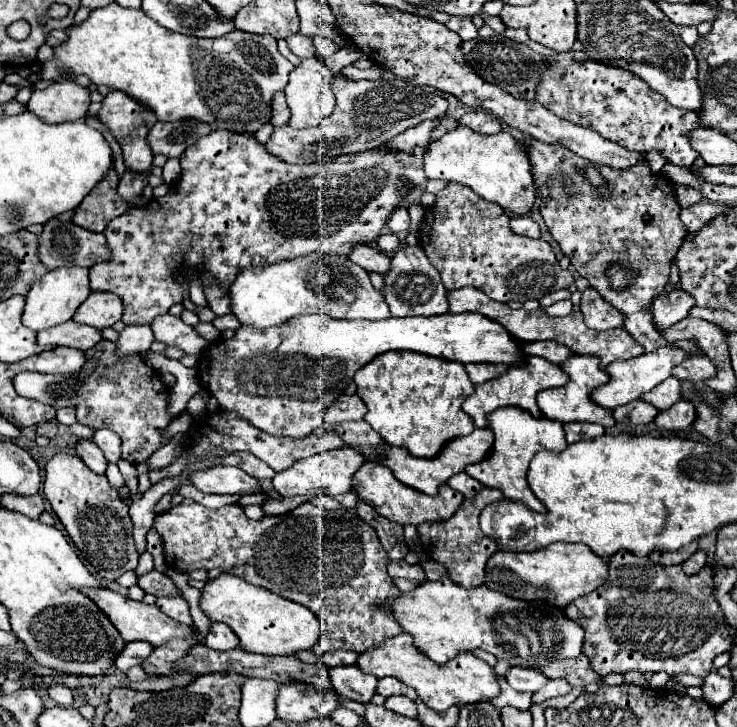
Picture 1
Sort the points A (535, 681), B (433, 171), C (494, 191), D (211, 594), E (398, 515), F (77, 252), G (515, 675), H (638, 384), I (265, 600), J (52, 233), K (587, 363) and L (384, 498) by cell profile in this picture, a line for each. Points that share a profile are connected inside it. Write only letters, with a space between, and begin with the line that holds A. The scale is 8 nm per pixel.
A G
B C
D I
E L
F J
H
K

